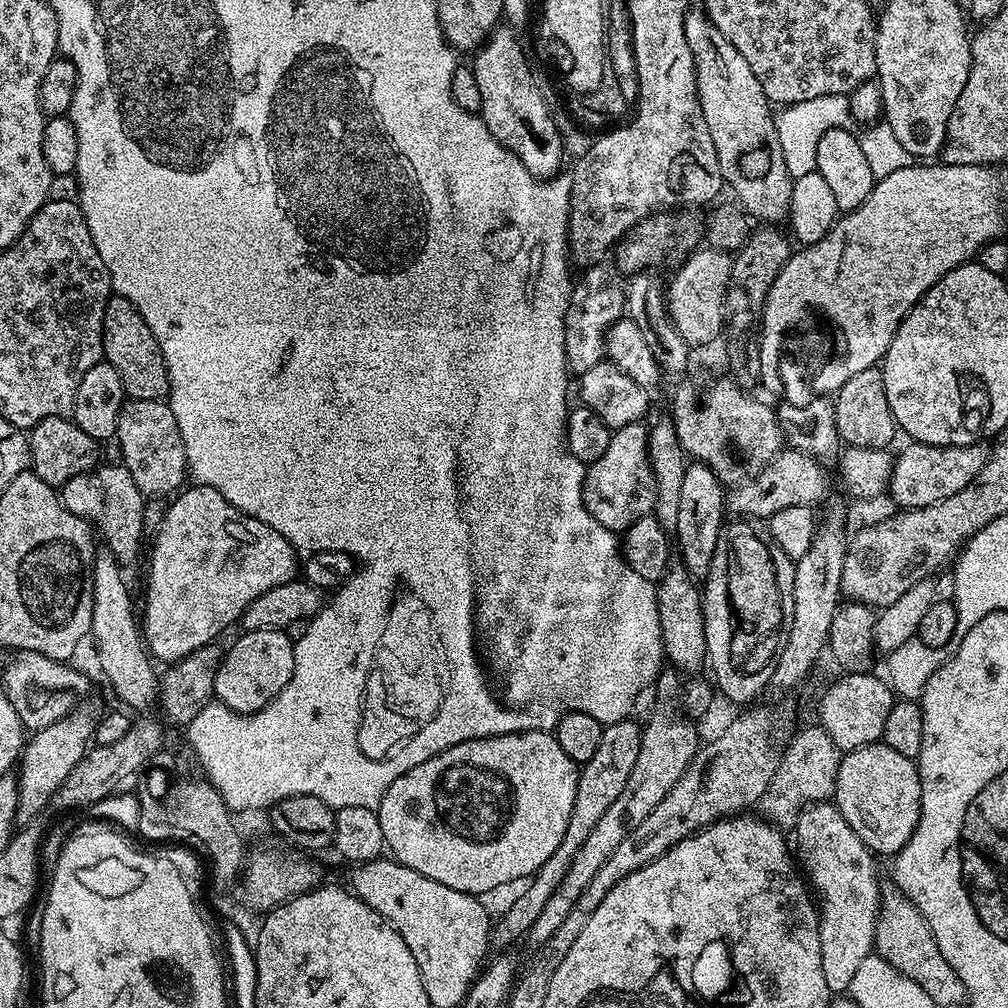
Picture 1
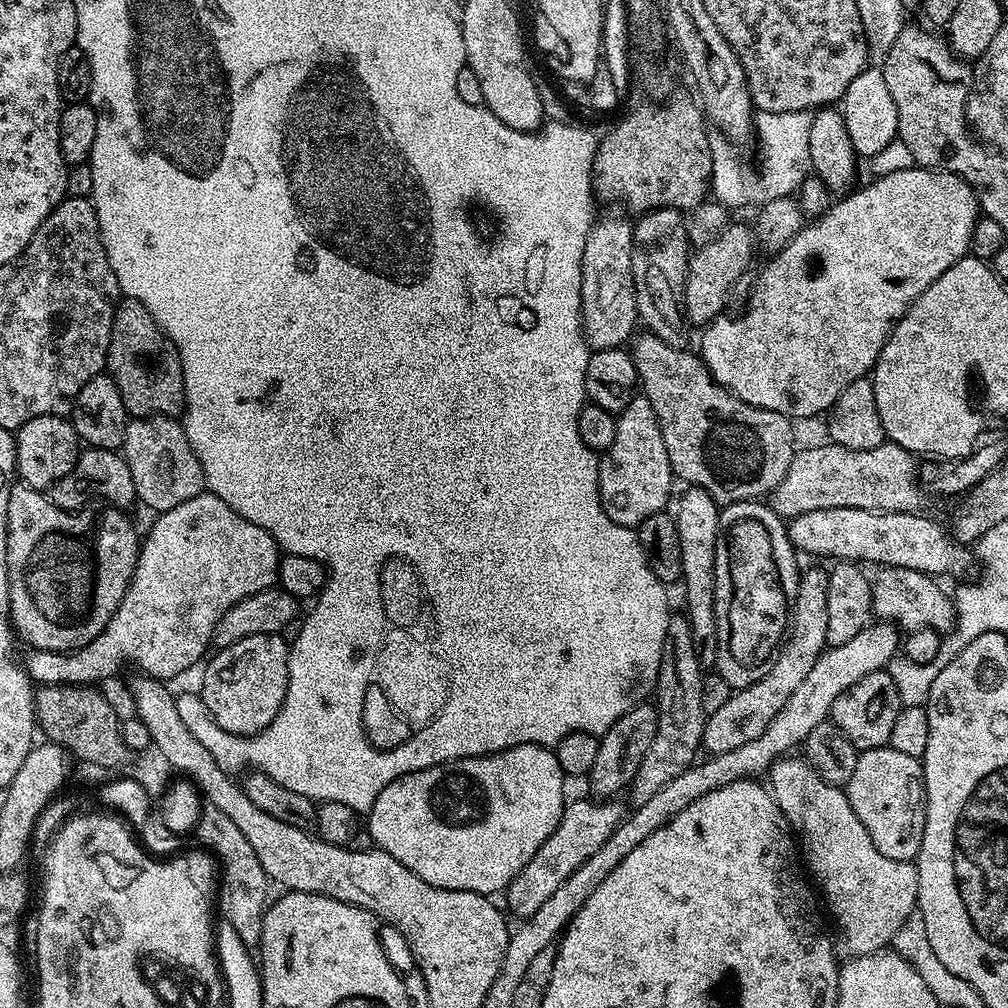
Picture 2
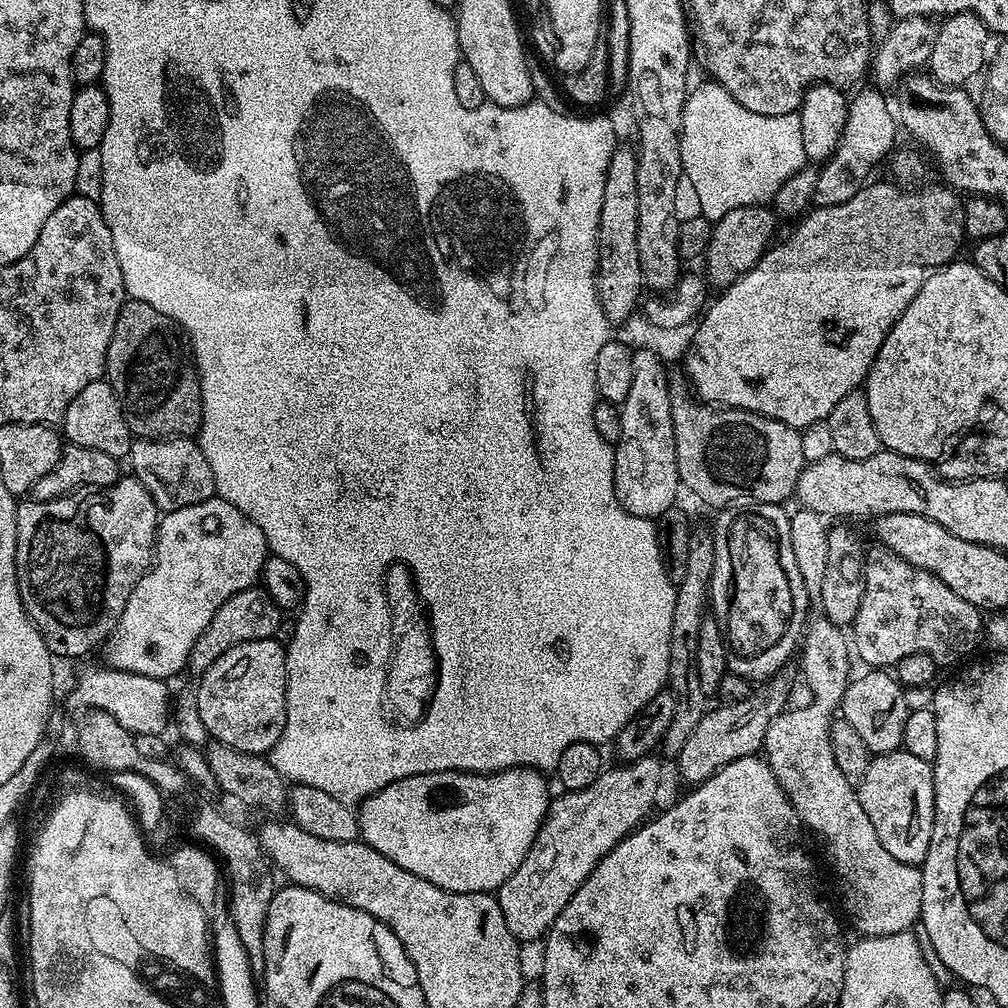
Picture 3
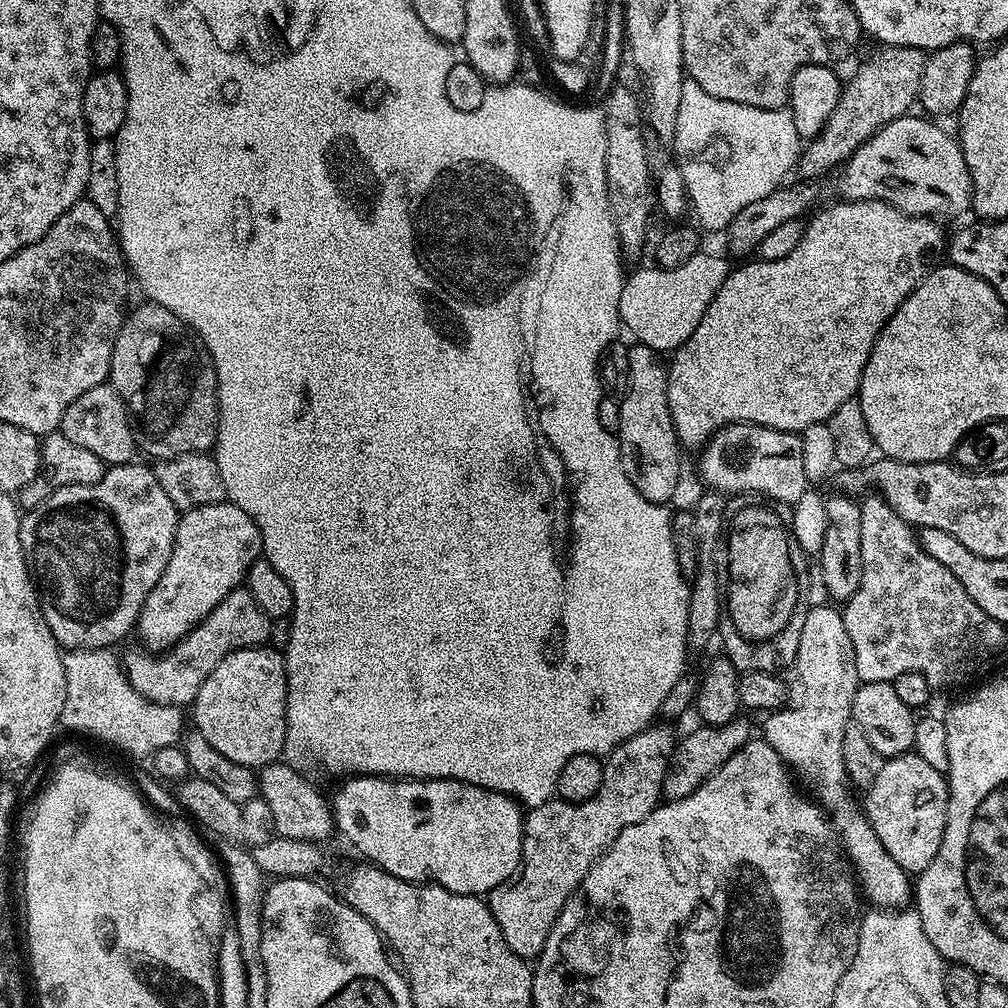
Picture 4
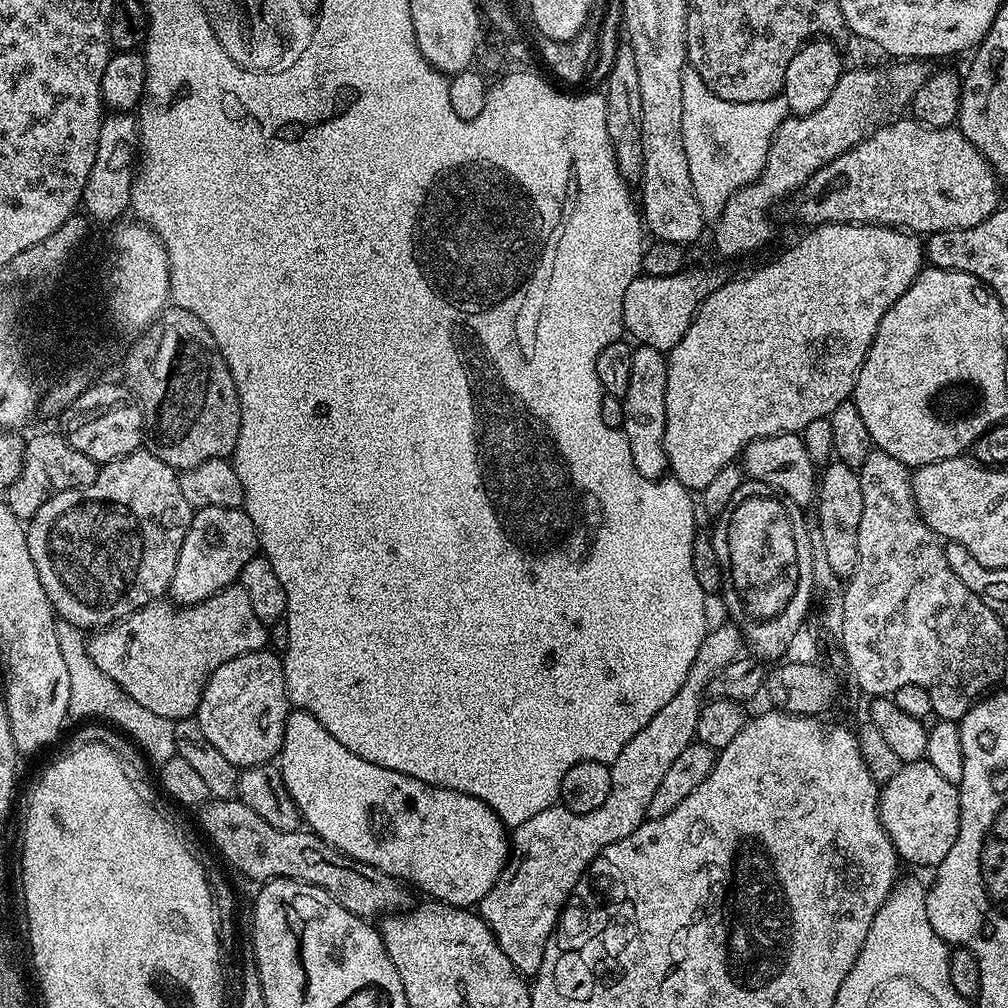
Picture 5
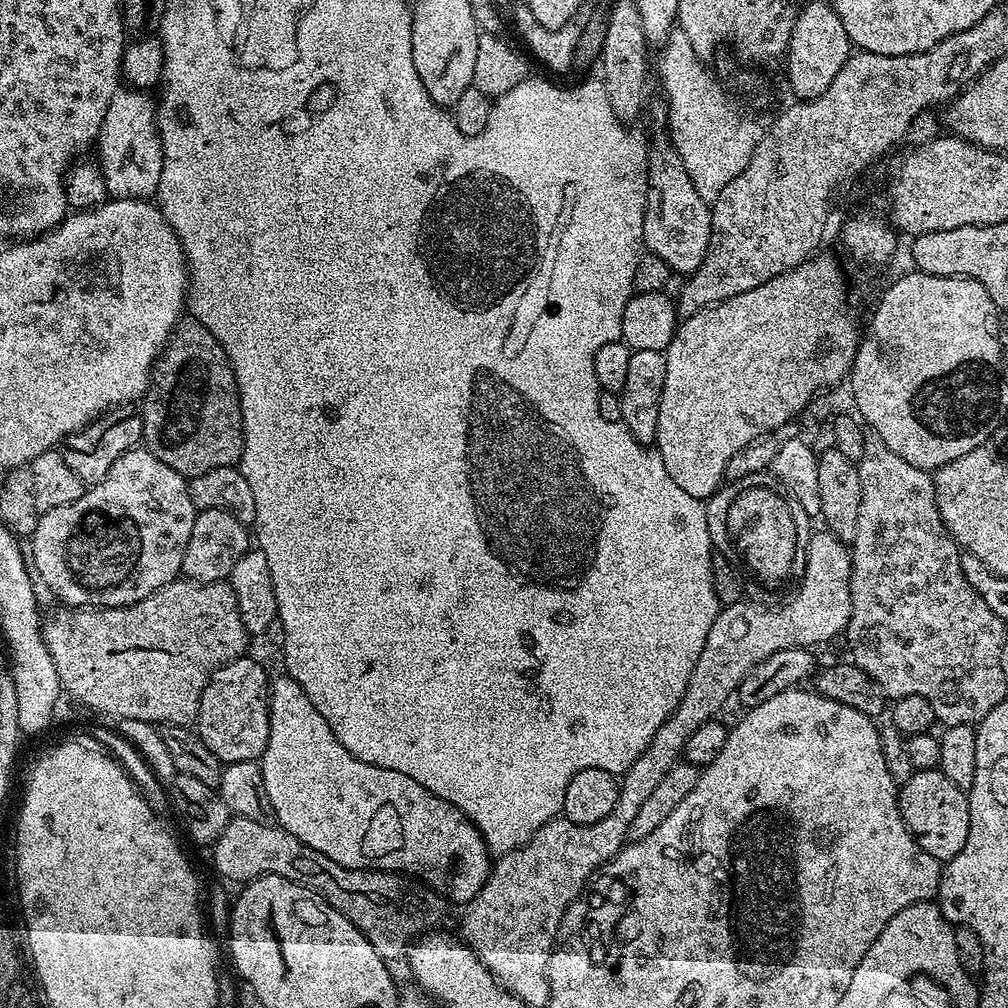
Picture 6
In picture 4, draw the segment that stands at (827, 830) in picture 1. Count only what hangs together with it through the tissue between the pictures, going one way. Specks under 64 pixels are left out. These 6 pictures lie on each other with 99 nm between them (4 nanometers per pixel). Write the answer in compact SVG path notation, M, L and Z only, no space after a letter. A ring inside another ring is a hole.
M816 604L809 607L802 624L794 671L800 678L806 698L792 710L781 708L771 711L765 717L762 738L773 746L802 784L814 786L815 799L823 807L829 808L833 828L853 866L865 899L882 910L899 909L912 896L909 873L886 853L886 848L878 841L863 811L849 801L851 791L842 759L842 738L851 723L854 694L862 681L858 678L857 659L854 658L850 634L846 631L844 615L837 607L834 609Z

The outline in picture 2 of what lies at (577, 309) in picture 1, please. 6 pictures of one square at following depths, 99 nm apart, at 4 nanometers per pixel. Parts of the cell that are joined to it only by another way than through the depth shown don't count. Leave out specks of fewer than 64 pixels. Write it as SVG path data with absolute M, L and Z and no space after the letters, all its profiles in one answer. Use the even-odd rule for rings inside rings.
M602 216L593 223L586 250L582 250L582 318L584 336L592 350L627 345L638 328L632 269L634 224L624 216Z

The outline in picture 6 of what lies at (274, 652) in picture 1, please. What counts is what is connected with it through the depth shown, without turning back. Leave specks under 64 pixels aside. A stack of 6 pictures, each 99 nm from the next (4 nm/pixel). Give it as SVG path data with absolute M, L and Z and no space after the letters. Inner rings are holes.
M251 655L239 656L229 664L222 665L206 682L200 695L200 709L194 721L195 731L210 746L212 753L224 764L246 762L247 760L259 761L266 750L266 742L270 738L270 718L268 717L268 686L270 672L267 672L256 660L251 660Z

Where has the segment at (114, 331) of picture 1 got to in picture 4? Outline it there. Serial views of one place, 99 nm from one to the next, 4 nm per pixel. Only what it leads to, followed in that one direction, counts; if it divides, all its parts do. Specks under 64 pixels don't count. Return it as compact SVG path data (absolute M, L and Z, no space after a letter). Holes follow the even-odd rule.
M143 303L125 315L124 324L112 339L108 380L128 407L141 453L149 452L157 461L173 460L191 452L207 453L216 443L220 413L214 362L200 337L182 322L182 318L161 304Z

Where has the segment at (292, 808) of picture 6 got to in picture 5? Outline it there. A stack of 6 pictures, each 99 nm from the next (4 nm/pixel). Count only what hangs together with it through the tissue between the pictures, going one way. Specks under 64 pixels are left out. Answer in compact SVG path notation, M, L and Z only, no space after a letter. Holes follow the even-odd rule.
M289 711L288 721L284 727L284 741L278 757L278 767L282 774L282 782L300 812L301 821L311 831L322 837L327 844L333 844L337 850L352 860L366 862L405 885L413 884L414 887L421 888L428 895L425 897L431 898L433 901L449 904L452 908L471 909L473 906L479 905L480 900L486 898L486 894L490 894L494 882L498 882L498 878L508 862L510 855L509 833L498 818L498 814L494 814L494 810L490 810L490 806L486 806L486 802L462 794L458 790L435 788L426 782L418 782L406 774L398 774L398 770L386 770L386 766L374 766L374 762L366 762L366 758L358 758L358 754L350 754L350 750L346 750L346 746L342 746L342 742L338 742L334 738L334 734L327 732L322 726L322 722L318 722L318 718L314 718L308 712Z

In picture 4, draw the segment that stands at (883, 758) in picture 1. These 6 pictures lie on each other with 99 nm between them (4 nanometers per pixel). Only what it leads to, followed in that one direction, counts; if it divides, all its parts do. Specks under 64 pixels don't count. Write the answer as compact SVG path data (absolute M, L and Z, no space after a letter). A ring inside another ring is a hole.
M905 754L885 759L882 770L878 770L878 778L874 778L874 786L864 793L862 811L867 817L869 826L878 836L878 841L886 848L886 853L898 862L898 866L906 873L919 874L934 862L934 854L938 854L938 846L942 846L942 834L946 830L946 814L948 813L948 781L945 773L934 770L922 758L914 754Z

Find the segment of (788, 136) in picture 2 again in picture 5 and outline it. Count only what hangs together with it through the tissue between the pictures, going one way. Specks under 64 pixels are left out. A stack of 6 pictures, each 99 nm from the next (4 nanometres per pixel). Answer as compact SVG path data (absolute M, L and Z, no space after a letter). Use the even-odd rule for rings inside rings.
M686 70L682 74L682 106L684 107L684 145L690 162L690 174L698 182L700 208L709 221L720 219L726 202L738 191L760 177L766 166L766 156L772 145L774 134L780 123L788 119L788 103L784 95L770 98L766 102L726 102L718 98L702 82L697 72Z

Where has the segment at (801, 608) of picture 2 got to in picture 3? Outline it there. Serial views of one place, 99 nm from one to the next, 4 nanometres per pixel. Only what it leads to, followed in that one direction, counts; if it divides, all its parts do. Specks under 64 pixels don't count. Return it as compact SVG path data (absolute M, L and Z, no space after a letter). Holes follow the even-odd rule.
M780 678L769 679L760 687L752 690L740 701L721 703L720 708L714 709L713 712L712 709L705 711L698 726L694 726L690 738L686 738L686 746L682 746L679 756L674 760L681 778L688 786L698 785L710 779L730 762L757 755L763 749L771 720L783 712L788 704L788 688ZM764 686L765 688L760 688Z

